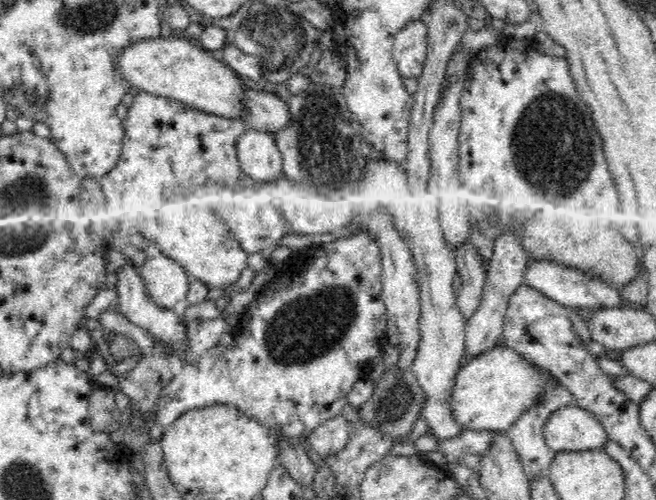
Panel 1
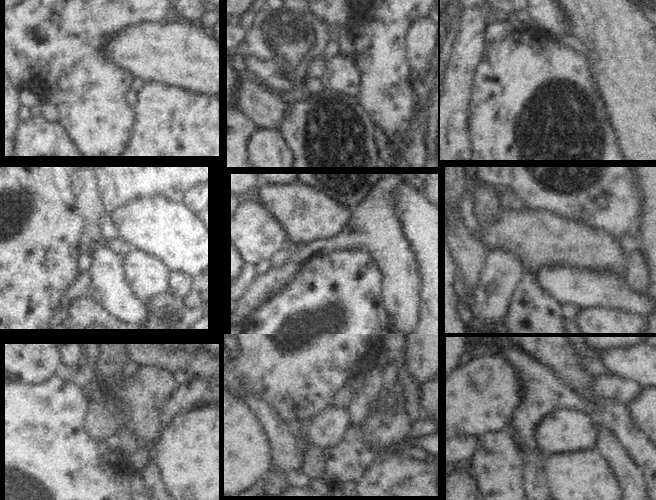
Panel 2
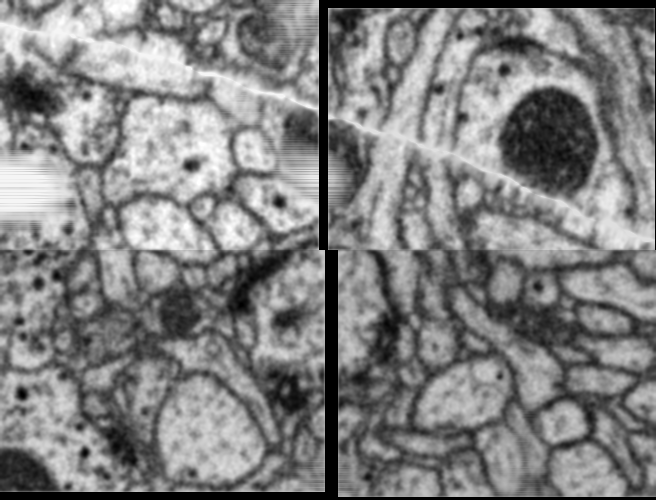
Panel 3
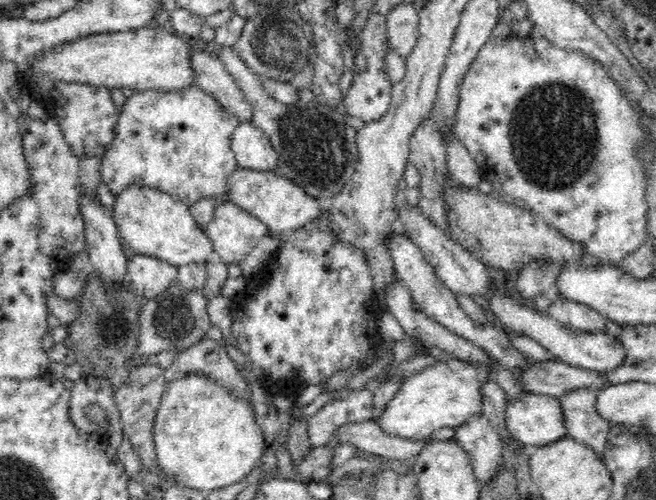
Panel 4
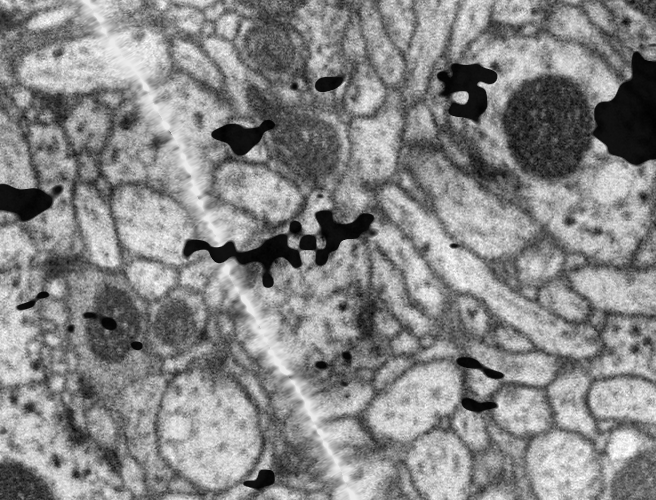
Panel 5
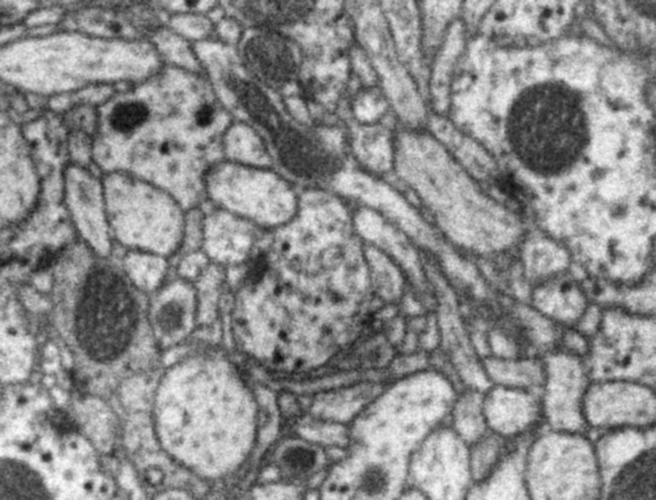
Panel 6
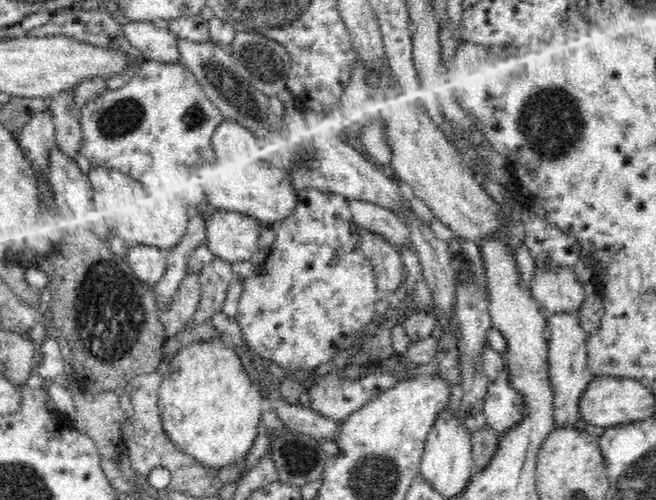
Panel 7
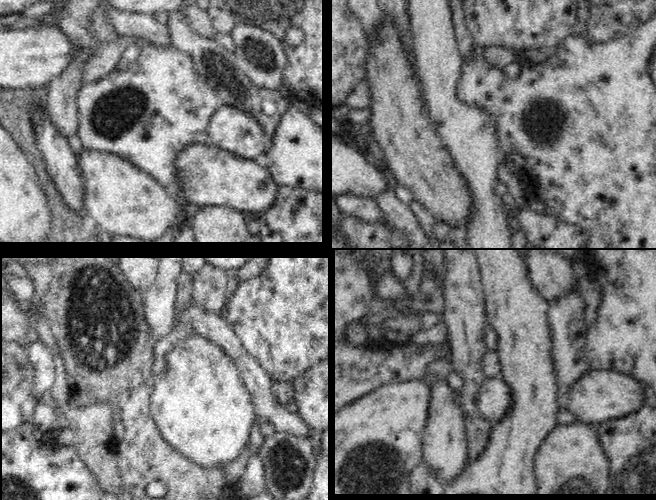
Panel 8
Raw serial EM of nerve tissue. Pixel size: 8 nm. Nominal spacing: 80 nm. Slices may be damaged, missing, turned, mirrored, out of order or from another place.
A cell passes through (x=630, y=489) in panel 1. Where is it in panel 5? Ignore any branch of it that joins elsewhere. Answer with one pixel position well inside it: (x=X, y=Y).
(x=567, y=395)

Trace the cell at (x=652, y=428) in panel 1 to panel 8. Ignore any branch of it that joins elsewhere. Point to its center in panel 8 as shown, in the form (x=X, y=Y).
(x=600, y=396)

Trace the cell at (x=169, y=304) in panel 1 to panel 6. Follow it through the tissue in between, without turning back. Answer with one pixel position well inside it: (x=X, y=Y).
(x=147, y=270)

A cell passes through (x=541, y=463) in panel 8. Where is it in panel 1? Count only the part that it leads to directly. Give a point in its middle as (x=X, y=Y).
(x=590, y=482)

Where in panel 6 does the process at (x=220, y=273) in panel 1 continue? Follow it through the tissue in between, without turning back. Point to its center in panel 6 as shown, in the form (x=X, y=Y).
(x=144, y=218)

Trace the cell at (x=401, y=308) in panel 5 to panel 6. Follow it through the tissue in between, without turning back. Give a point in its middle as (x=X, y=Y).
(x=388, y=280)

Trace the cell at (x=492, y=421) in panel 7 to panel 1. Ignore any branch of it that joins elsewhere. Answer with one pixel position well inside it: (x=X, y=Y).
(x=571, y=429)

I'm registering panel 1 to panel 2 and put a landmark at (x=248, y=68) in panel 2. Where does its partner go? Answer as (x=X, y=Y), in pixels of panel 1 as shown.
(x=232, y=68)

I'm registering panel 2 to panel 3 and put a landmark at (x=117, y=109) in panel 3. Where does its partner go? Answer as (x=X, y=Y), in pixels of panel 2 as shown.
(x=125, y=97)

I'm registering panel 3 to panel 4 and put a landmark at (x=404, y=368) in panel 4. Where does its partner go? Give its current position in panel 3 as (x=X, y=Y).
(x=420, y=366)

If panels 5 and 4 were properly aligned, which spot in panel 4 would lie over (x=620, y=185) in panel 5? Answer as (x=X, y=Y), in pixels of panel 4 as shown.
(x=623, y=190)

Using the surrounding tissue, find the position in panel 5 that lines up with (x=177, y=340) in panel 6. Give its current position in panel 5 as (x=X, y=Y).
(x=180, y=345)

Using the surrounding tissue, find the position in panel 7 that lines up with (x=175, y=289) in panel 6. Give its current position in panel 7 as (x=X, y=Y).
(x=181, y=287)

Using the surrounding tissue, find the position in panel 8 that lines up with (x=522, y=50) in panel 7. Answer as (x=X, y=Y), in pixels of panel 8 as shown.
(x=531, y=41)

